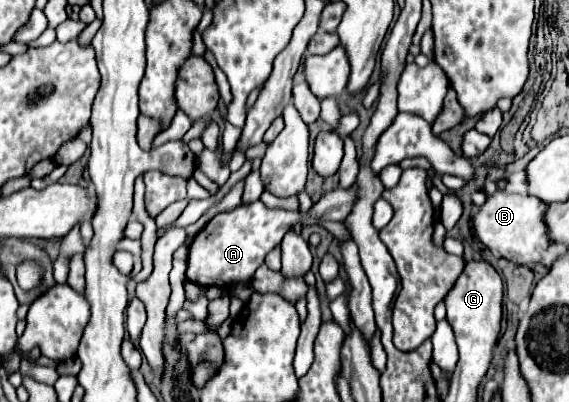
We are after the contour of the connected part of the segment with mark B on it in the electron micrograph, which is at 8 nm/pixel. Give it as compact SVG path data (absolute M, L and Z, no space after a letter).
M495 191L471 217L471 229L487 249L497 251L501 257L517 265L537 263L541 261L541 253L549 247L547 227L543 223L545 209L547 205L535 199L533 195L515 195L515 193Z

